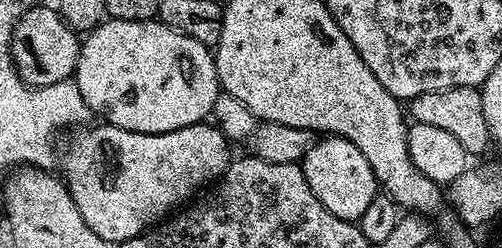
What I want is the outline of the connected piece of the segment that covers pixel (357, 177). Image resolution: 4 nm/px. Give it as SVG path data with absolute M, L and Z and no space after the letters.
M327 134L316 139L304 153L301 167L309 182L309 190L317 194L325 210L337 214L342 220L357 222L377 194L375 175L365 154L361 154L353 142L340 136Z

